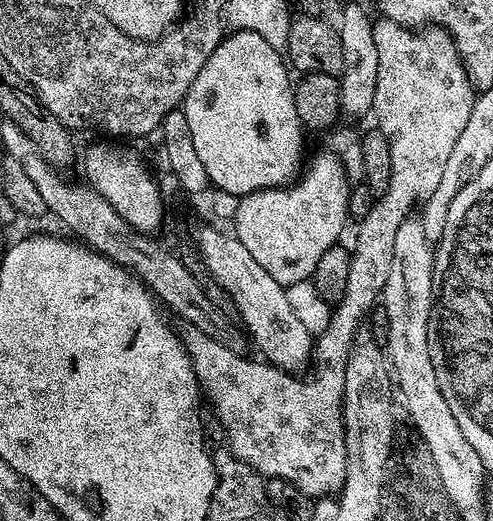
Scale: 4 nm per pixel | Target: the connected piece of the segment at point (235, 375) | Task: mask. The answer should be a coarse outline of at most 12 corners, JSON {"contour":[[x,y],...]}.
{"contour":[[375,21],[393,175],[358,222],[315,374],[181,333],[226,448],[305,496],[346,477],[343,380],[397,227],[477,90],[442,27]]}

